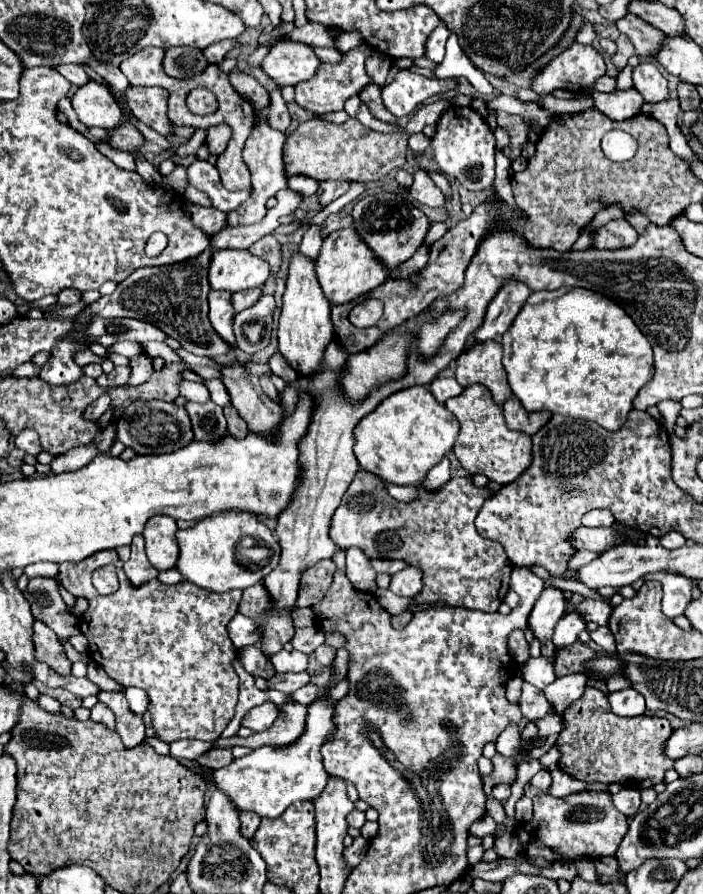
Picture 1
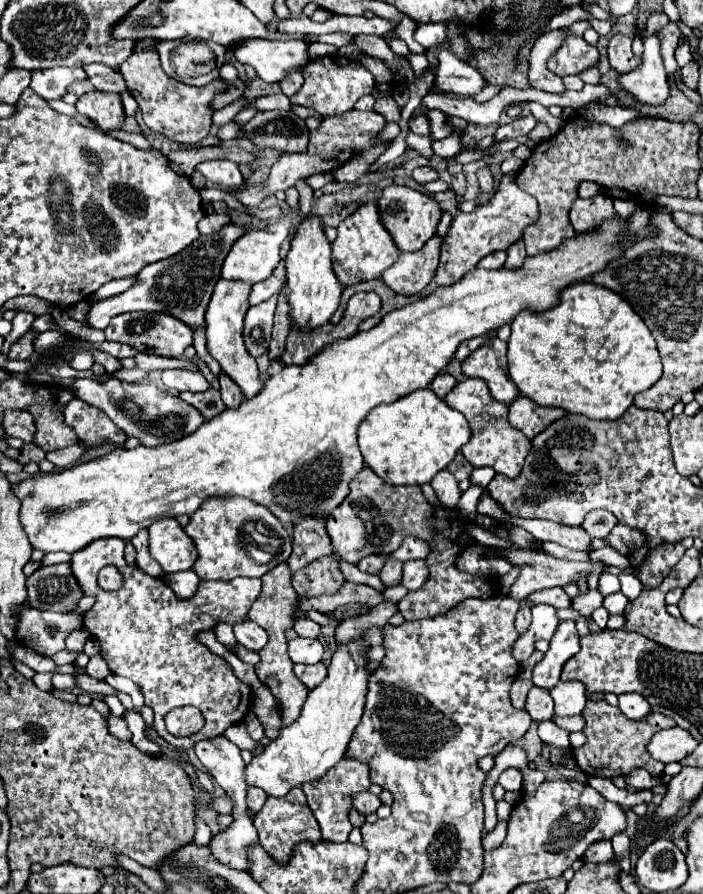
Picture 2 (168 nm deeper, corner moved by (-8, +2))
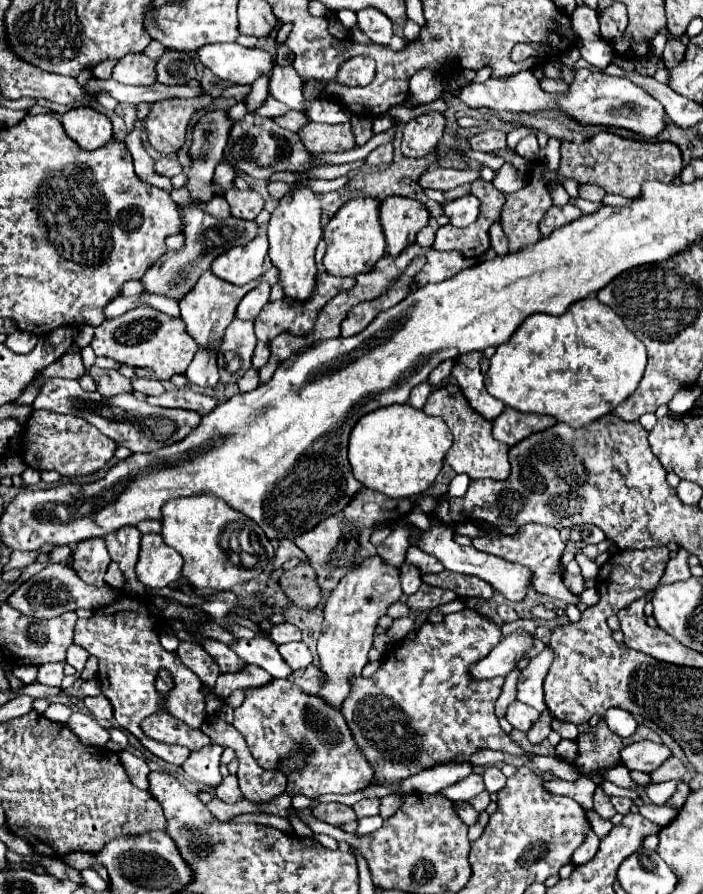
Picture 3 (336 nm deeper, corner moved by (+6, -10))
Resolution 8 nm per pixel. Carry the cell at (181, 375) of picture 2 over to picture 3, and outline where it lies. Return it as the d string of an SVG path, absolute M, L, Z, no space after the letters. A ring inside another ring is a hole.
M136 378L136 380L132 380L132 386L136 392L142 392L142 394L162 394L164 392L164 384L160 380Z

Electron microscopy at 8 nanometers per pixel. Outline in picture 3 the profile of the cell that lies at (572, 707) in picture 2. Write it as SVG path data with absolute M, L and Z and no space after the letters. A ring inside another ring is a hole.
M544 710L542 714L540 714L540 718L536 720L536 724L528 730L528 740L530 740L530 744L540 744L542 740L546 740L548 738L548 734L550 734L550 724L552 724L552 714L548 712L548 710Z

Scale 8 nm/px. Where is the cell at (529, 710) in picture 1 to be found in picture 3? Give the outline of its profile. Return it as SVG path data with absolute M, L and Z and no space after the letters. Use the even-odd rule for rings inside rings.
M512 702L508 706L508 712L506 712L506 720L516 728L516 730L522 730L522 732L528 732L530 726L540 718L540 714L532 708L532 706L526 706L522 702Z

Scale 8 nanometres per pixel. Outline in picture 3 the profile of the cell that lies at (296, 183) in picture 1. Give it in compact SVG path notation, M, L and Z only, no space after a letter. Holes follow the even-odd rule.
M262 226L260 234L252 242L244 246L234 246L222 256L218 256L212 262L212 272L230 284L244 286L262 276L266 254L268 254L268 236L266 226Z

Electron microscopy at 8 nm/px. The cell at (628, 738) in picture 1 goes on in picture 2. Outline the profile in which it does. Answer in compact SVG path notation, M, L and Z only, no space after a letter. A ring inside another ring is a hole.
M588 700L582 716L586 722L584 726L586 744L580 748L574 748L572 756L576 764L580 764L580 770L584 774L614 778L614 776L628 776L636 768L644 768L654 778L660 778L664 774L665 765L654 760L647 752L646 746L656 732L676 726L672 718L650 712L646 718L634 722L626 718L618 706L610 706L606 700Z

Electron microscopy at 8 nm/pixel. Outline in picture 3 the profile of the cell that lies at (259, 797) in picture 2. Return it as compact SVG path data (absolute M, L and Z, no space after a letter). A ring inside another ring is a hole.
M232 774L226 776L226 778L220 782L220 788L214 790L214 794L216 794L220 800L228 802L228 804L238 802L238 800L242 798L242 792L240 792L240 788L238 788L238 780L236 780L236 776L232 776Z

